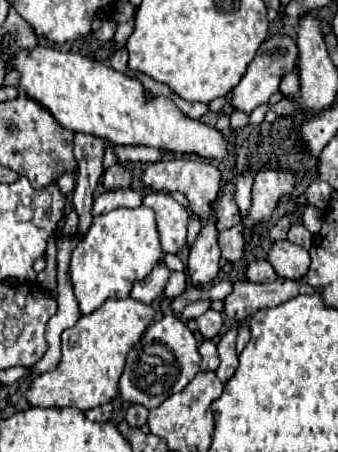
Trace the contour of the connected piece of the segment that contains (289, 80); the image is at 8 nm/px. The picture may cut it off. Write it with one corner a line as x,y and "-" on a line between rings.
295,70
281,80
281,94
283,96
295,96
297,90
299,90
299,82
297,82
297,70

